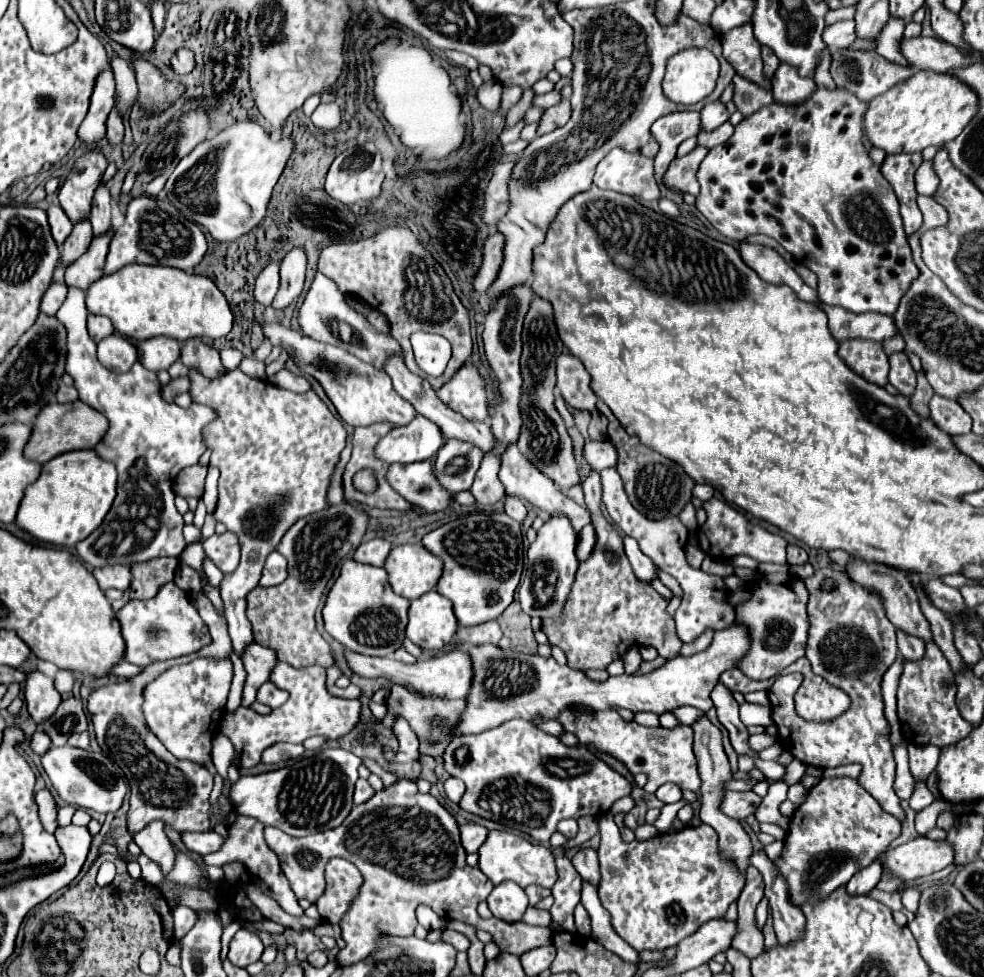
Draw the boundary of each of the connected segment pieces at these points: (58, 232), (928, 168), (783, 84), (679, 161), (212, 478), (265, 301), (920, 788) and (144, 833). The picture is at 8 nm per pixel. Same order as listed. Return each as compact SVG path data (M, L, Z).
M49 206L47 208L47 222L51 226L51 234L53 234L55 242L57 242L57 246L61 248L63 240L71 234L71 228L73 228L71 222L67 220L67 214L59 206Z
M925 160L915 173L915 187L919 195L932 196L937 190L939 179L933 170L931 160Z
M781 62L771 78L773 96L779 104L801 104L815 90L815 82L811 78L799 76L799 70L791 64Z
M697 146L691 154L683 156L683 158L675 158L663 178L663 184L667 188L673 188L673 190L681 190L681 192L689 192L693 196L699 194L699 184L695 182L695 172L699 170L699 164L701 160L705 158L709 150L707 148L701 148Z
M211 470L211 474L207 474L205 478L205 492L201 498L207 506L207 512L213 512L217 504L217 478L219 478L219 470Z
M271 262L257 276L255 302L263 304L263 306L269 306L273 302L273 296L275 296L277 288L279 288L279 262Z
M915 782L915 792L909 800L909 806L915 810L915 812L921 812L923 808L927 808L931 802L933 802L933 794L927 790L925 782Z
M153 820L151 824L147 824L147 828L141 828L133 836L133 840L141 848L141 852L147 854L151 860L159 862L163 872L167 874L173 868L175 854L173 854L171 846L169 846L169 838L165 836L163 828L165 828L163 820Z

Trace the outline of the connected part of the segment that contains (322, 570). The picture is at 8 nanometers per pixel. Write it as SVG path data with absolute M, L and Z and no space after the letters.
M341 502L313 516L295 522L283 536L277 552L287 558L287 578L275 588L255 588L247 596L247 618L253 626L255 642L271 648L281 662L293 668L319 664L329 668L335 664L331 646L315 628L315 612L321 596L339 562L349 558L361 544L369 528L369 512L353 502Z

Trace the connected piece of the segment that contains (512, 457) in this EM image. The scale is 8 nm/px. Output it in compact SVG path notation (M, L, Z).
M509 444L505 446L505 450L501 452L501 470L499 470L499 480L503 482L505 490L513 496L521 496L523 500L527 500L533 508L539 508L547 514L557 514L557 512L563 512L567 514L567 518L571 520L573 528L579 532L585 524L591 522L589 518L589 510L575 504L571 498L565 498L553 484L553 480L549 480L545 474L541 474L529 460L525 460L525 456L517 450L515 444Z

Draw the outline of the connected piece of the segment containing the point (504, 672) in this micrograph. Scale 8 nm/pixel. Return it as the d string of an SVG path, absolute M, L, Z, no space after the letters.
M731 624L727 630L715 632L713 636L713 644L695 656L689 658L671 658L665 662L665 666L653 670L651 674L643 674L643 676L633 676L633 674L621 674L615 678L607 678L605 682L593 682L589 680L581 670L571 670L569 666L559 666L553 658L543 658L543 656L529 656L529 654L521 654L521 652L513 652L513 650L501 650L493 644L489 646L471 646L469 654L473 660L473 670L475 670L475 678L473 678L473 688L467 696L467 710L463 712L455 732L459 736L463 734L479 734L485 732L489 728L497 728L499 724L511 720L511 718L523 718L523 720L531 720L535 716L543 716L547 720L555 720L555 716L563 710L569 708L573 702L585 702L587 706L591 706L595 712L601 710L609 710L613 706L621 706L627 708L631 712L641 712L641 710L649 710L655 714L663 714L663 712L671 712L679 706L695 706L703 712L707 712L709 708L713 708L711 702L711 690L715 688L715 684L719 682L719 676L731 668L741 656L743 652L747 652L749 648L749 634L745 628L741 628L739 624Z

